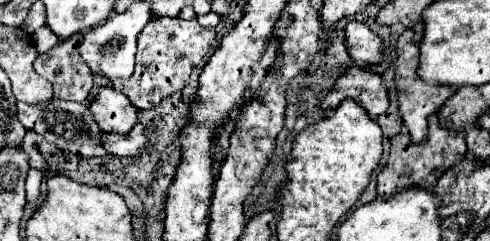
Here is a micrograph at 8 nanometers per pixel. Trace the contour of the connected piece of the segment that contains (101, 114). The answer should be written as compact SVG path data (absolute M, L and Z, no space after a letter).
M103 87L89 109L105 133L129 133L139 121L139 109L135 109L135 105L131 105L123 93L111 87Z

